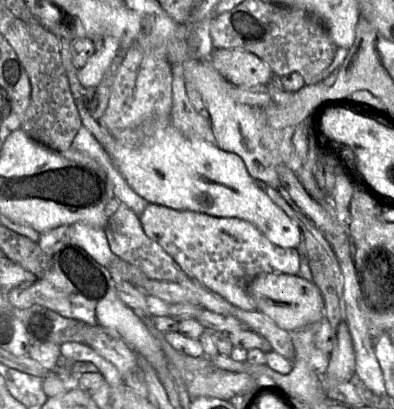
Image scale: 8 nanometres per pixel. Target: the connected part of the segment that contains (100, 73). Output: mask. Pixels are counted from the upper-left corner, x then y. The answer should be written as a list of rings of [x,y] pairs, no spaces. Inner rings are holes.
[[[113,36],[99,37],[93,42],[94,53],[78,71],[79,80],[84,88],[98,85],[121,53],[120,41]]]

